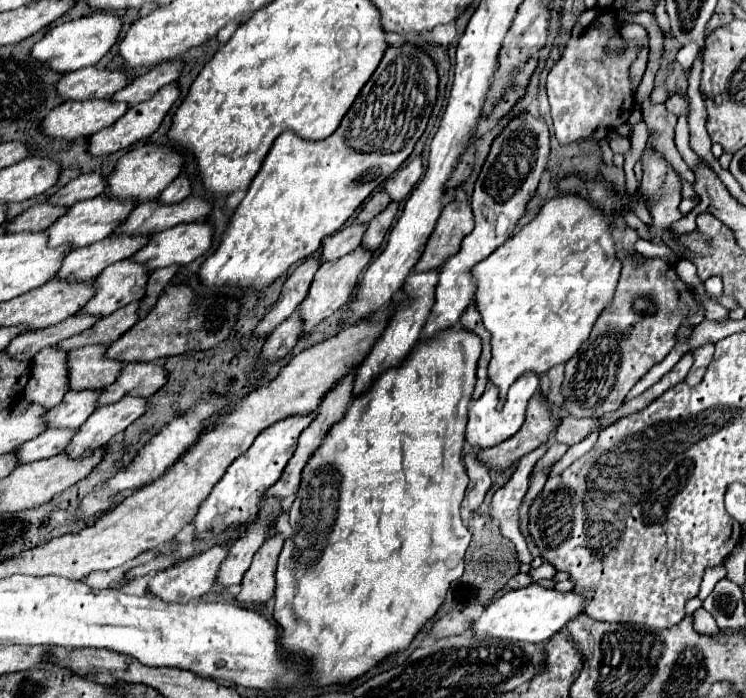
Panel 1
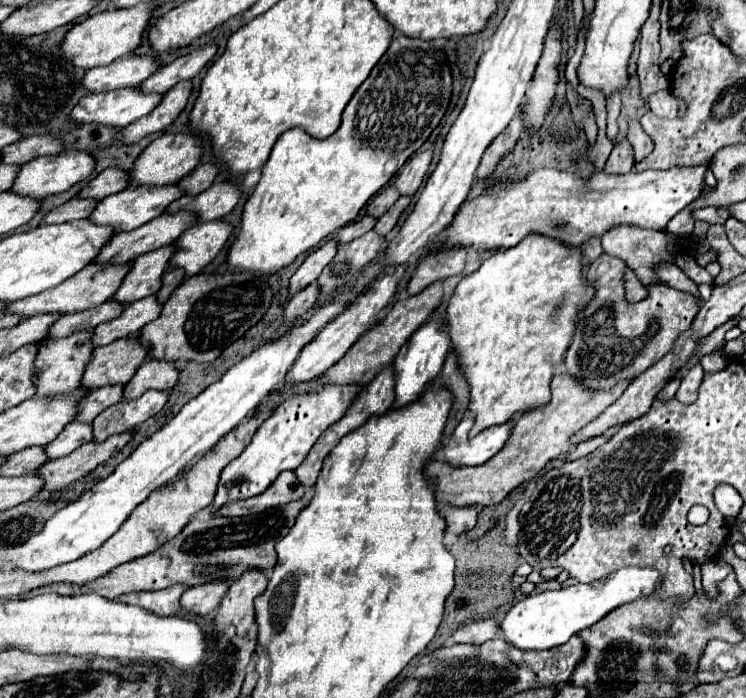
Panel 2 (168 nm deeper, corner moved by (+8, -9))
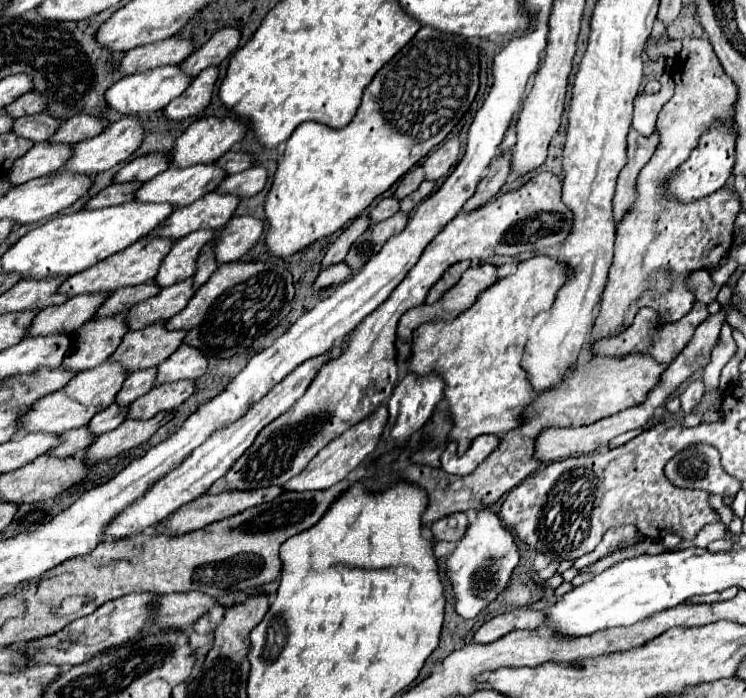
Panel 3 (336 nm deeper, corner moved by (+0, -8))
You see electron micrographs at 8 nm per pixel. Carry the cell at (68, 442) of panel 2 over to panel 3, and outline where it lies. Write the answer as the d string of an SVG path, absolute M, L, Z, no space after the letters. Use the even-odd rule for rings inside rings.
M112 403L110 407L106 407L104 411L100 411L98 415L94 415L88 423L88 431L92 433L92 437L98 437L102 433L108 433L112 429L116 429L122 421L124 421L124 415L126 415L128 407L120 407L116 403Z

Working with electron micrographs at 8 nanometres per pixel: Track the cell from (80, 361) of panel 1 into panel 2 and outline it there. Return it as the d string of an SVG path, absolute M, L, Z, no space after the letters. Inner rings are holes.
M136 336L114 340L112 344L96 348L92 362L86 366L86 372L82 376L82 382L94 384L84 384L84 388L94 390L116 382L126 384L136 374L146 356L148 350L138 342Z

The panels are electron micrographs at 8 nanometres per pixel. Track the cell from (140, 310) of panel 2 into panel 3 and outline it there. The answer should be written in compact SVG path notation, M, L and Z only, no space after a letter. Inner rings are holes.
M186 279L182 283L164 287L158 295L140 301L126 313L126 323L128 331L138 331L144 329L146 325L152 325L156 321L168 321L176 313L180 313L190 297L194 295L192 289L192 279Z

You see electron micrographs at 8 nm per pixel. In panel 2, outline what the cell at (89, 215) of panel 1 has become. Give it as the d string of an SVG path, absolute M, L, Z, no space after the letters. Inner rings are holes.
M168 184L168 186L128 186L126 190L110 194L102 202L98 202L98 210L94 210L94 214L90 214L90 220L94 224L100 224L100 226L112 226L118 232L134 230L134 228L142 226L144 222L150 222L152 218L164 214L166 208L174 200L178 200L180 196L184 196L184 190L178 184Z

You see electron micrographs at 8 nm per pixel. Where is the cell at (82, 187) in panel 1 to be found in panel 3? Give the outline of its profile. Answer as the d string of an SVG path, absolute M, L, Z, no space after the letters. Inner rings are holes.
M156 153L156 155L138 157L138 159L132 159L130 163L126 163L114 175L114 183L128 183L128 181L142 181L144 183L166 169L168 169L168 157L166 155Z

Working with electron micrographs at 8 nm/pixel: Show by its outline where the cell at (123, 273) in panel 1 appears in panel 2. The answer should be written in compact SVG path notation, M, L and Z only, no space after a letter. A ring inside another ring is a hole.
M166 244L158 250L138 256L138 260L134 260L130 274L126 274L122 286L114 294L114 300L122 304L130 304L134 300L156 294L162 286L162 274L168 268L168 262L174 256L174 252L176 252L176 246Z

